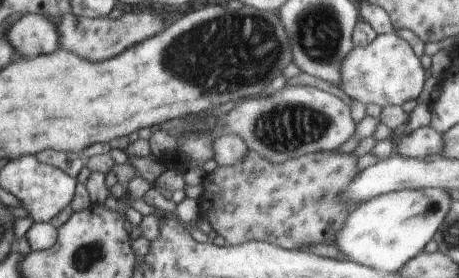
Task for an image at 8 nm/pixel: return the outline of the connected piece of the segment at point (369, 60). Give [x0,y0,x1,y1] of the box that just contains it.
[341,32,430,106]

